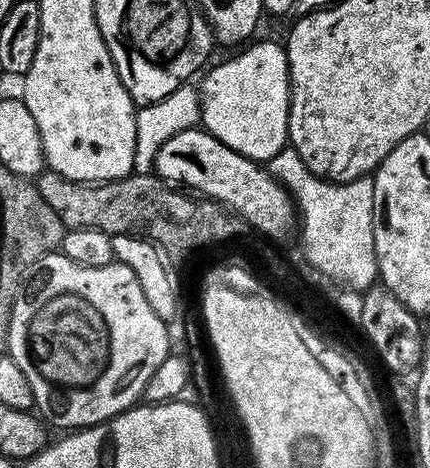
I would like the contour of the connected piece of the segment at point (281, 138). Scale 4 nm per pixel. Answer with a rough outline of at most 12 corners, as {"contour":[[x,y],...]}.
{"contour":[[257,41],[205,70],[200,121],[249,161],[288,145],[290,68]]}

